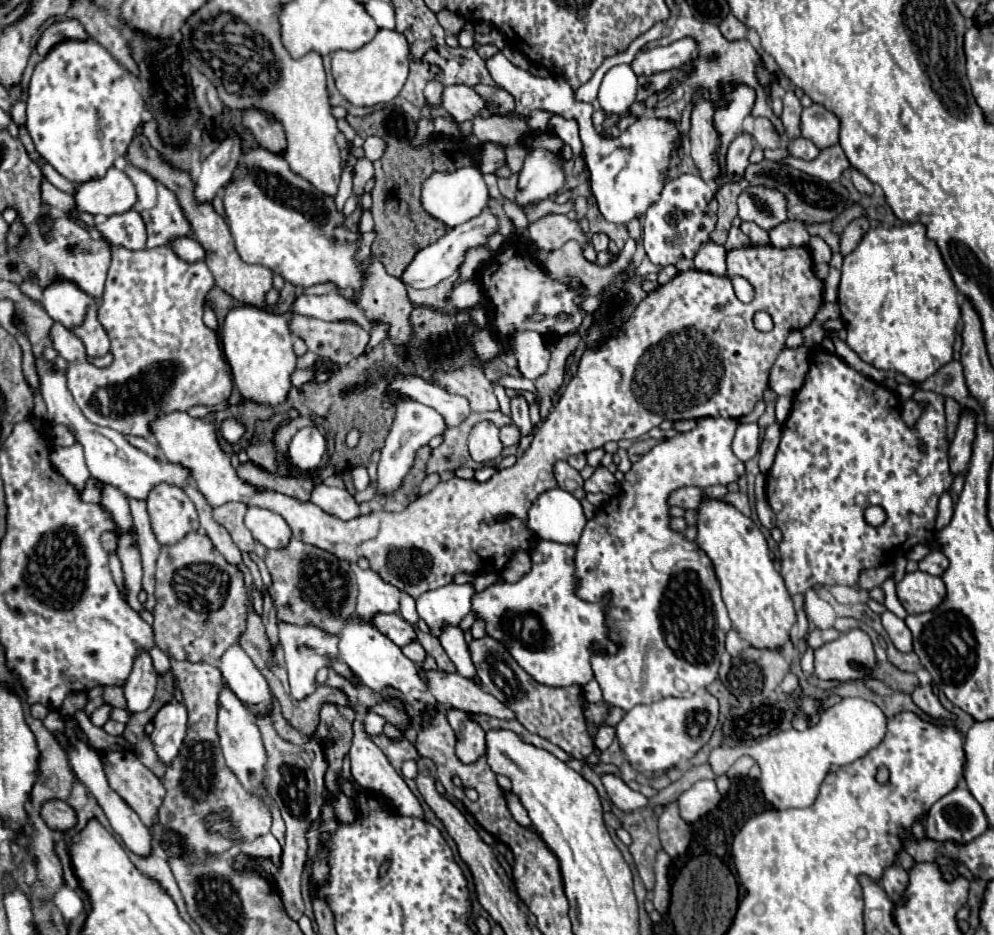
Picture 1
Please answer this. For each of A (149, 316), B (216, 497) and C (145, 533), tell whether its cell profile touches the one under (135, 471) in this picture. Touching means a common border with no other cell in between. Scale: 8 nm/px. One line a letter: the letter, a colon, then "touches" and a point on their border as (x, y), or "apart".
A: touches (84, 414)
B: touches (179, 465)
C: touches (136, 498)

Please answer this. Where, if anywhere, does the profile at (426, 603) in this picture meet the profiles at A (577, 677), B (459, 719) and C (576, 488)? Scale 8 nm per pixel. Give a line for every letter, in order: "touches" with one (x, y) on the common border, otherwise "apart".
A: touches (470, 601)
B: apart
C: apart

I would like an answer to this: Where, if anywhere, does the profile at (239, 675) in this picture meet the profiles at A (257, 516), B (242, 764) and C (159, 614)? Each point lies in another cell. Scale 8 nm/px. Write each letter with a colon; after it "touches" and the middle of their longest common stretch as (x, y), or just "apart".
A: apart
B: touches (238, 697)
C: touches (224, 651)

